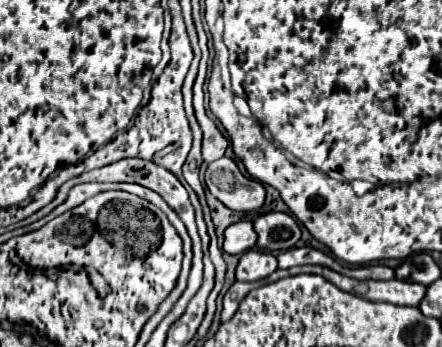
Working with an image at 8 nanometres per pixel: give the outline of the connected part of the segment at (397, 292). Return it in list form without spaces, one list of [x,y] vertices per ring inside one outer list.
[[[382,281],[382,301],[392,305],[408,305],[418,307],[426,297],[426,287],[412,281]]]

